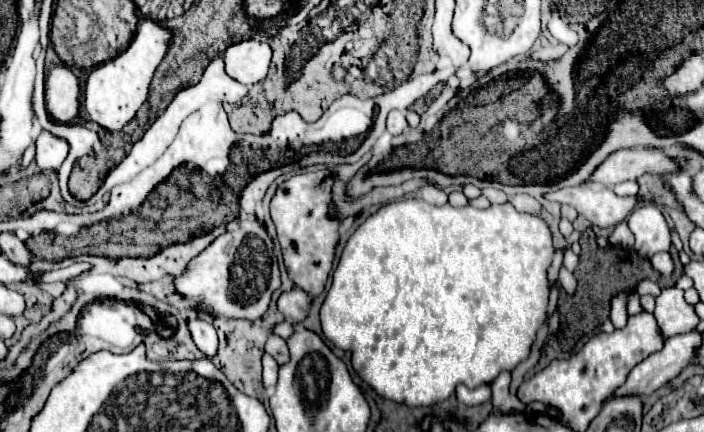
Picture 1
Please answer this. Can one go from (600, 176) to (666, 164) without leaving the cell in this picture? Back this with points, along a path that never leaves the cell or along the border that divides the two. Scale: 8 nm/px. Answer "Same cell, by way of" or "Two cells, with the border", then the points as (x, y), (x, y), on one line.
Same cell, by way of (633, 167)

